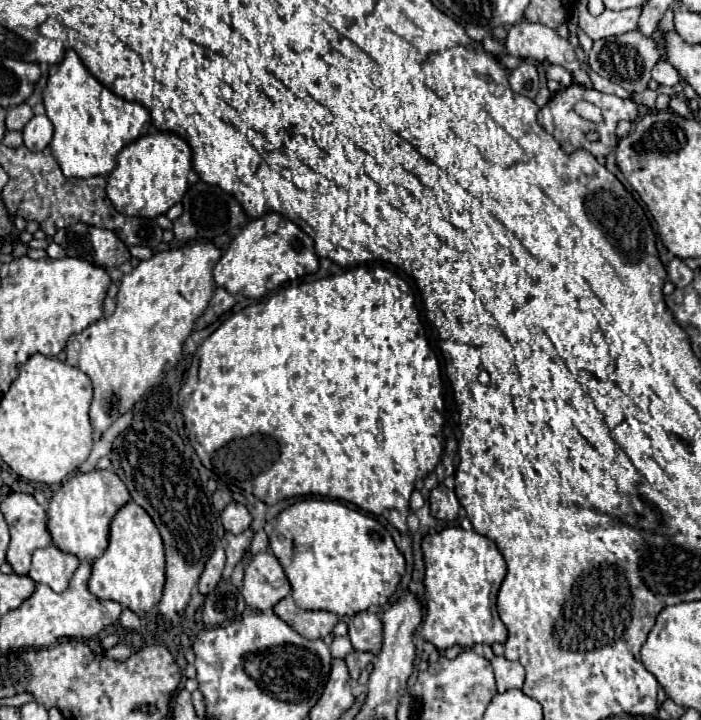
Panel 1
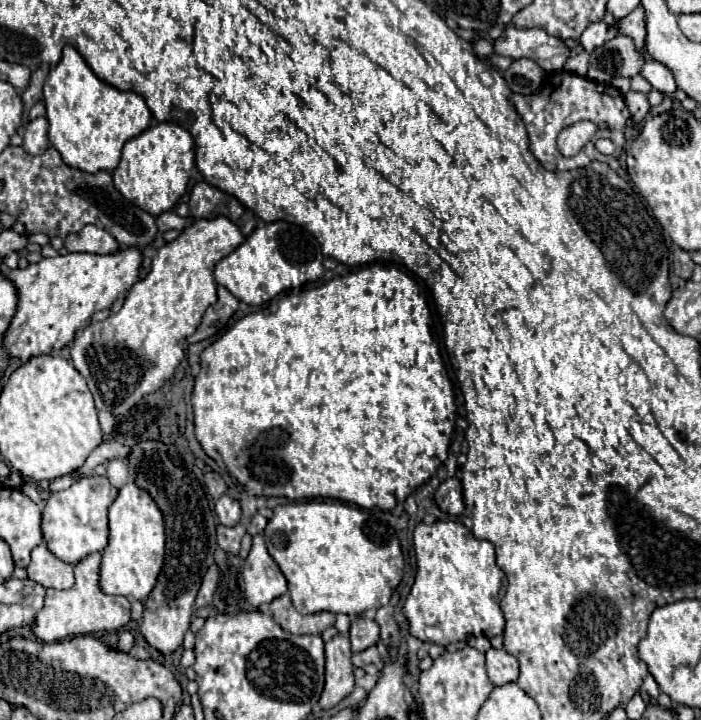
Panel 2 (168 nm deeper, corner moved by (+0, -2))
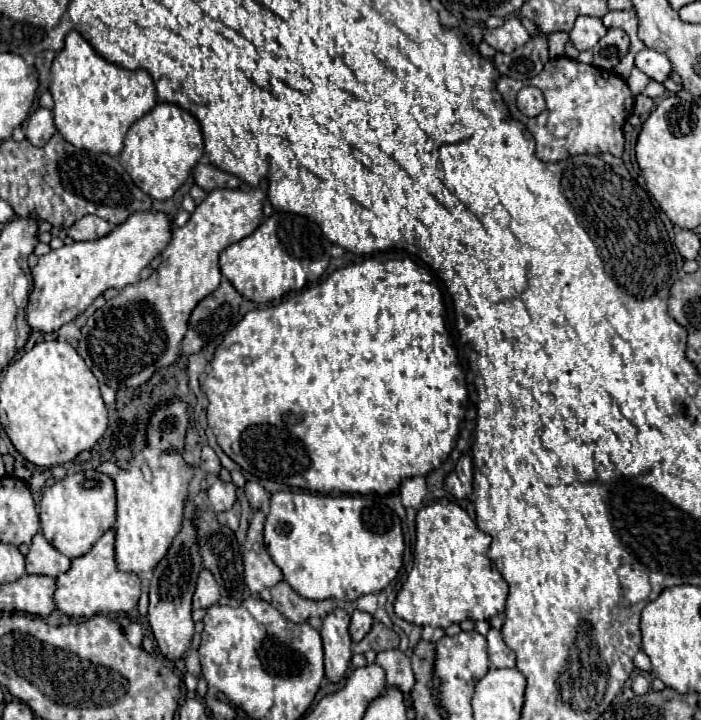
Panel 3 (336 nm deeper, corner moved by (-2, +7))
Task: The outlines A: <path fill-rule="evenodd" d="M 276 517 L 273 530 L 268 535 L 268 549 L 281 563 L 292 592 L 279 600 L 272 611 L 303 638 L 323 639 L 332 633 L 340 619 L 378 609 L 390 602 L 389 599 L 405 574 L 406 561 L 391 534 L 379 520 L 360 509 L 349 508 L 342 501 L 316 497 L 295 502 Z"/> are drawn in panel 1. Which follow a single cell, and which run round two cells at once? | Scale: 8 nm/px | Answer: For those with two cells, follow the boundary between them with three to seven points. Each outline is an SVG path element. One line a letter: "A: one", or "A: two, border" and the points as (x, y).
A: two, border (290, 594), (294, 603), (303, 609), (332, 611), (340, 618)

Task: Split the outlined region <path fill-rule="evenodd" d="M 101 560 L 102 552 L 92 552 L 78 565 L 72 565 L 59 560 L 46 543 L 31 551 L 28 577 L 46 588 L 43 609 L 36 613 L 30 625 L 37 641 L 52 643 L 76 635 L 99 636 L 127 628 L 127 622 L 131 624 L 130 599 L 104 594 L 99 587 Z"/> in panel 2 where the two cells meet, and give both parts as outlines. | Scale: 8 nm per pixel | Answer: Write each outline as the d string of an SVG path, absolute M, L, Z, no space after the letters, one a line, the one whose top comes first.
M46 543L31 551L27 574L30 580L46 589L69 590L75 584L74 565L59 560Z
M92 552L74 565L75 584L69 590L46 589L43 609L37 612L30 625L39 642L52 643L76 635L99 636L127 628L132 622L130 599L104 594L99 587L102 552Z

